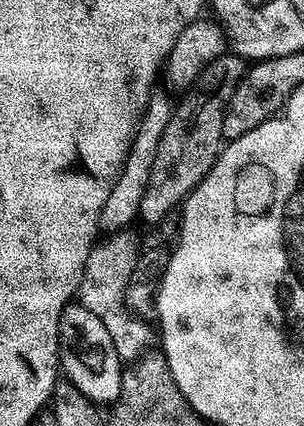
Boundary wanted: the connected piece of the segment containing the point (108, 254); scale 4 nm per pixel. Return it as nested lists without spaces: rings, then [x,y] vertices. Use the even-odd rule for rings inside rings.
[[[125,229],[111,234],[108,240],[97,242],[93,246],[90,257],[86,261],[84,276],[80,282],[78,302],[94,313],[99,321],[105,325],[110,338],[117,350],[118,357],[124,365],[131,365],[147,355],[154,347],[154,331],[147,327],[140,319],[135,319],[124,308],[128,294],[128,282],[136,268],[138,250],[136,239],[131,230]]]

